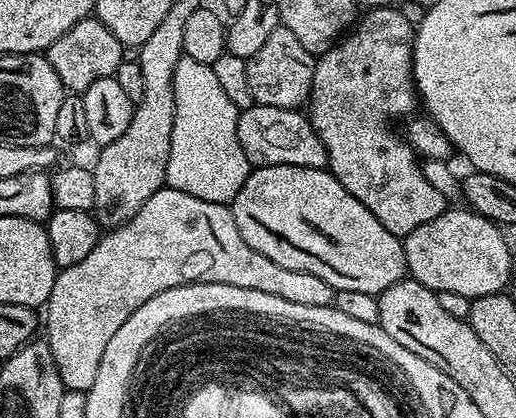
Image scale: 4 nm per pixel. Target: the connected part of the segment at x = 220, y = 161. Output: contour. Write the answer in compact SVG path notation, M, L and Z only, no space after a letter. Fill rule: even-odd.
M186 56L179 57L177 68L173 68L173 100L175 115L173 134L169 136L166 185L177 192L189 192L189 196L197 196L197 200L231 203L237 192L241 192L241 184L245 184L253 169L250 160L245 156L245 148L241 148L241 140L237 140L237 120L240 110L221 89L215 67L200 64L198 60Z

